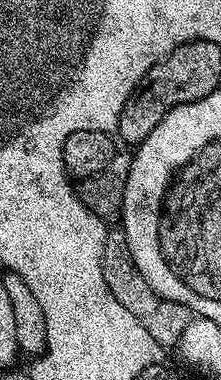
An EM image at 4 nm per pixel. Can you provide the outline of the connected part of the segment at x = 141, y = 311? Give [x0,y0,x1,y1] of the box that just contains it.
[101,230,195,348]

